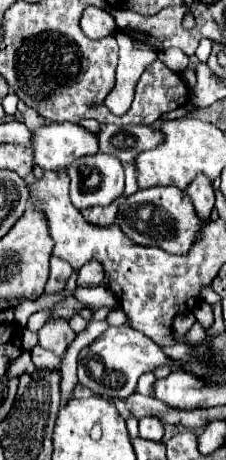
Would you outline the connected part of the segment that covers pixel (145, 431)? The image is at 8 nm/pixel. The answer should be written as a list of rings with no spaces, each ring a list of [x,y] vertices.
[[[142,418],[140,420],[140,438],[160,442],[162,436],[164,436],[164,428],[158,418]]]

